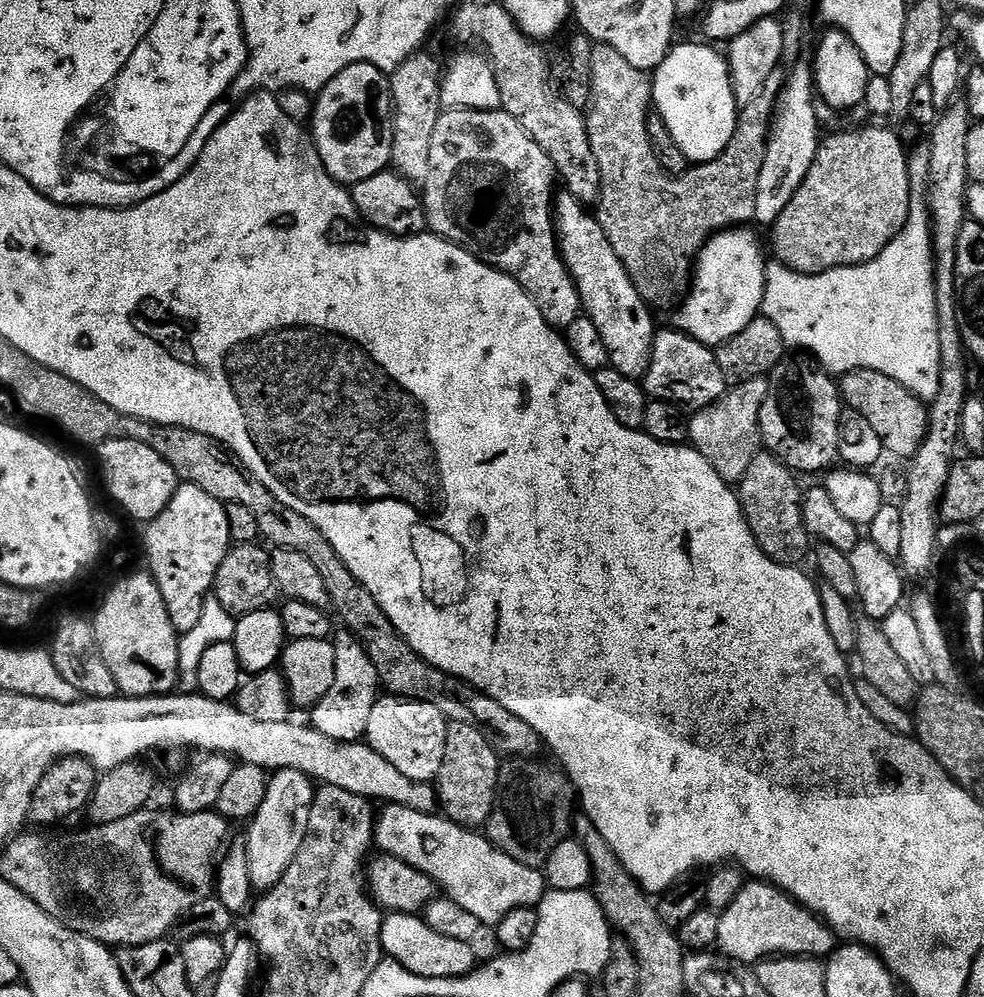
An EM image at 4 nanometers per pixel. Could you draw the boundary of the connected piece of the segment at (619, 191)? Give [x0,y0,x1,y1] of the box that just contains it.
[586,44,786,306]

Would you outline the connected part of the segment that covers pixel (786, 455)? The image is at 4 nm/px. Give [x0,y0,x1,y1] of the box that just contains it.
[760,360,842,474]

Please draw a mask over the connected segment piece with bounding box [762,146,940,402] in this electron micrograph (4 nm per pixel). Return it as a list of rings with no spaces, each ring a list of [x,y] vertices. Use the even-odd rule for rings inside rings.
[[[927,146],[911,149],[908,157],[908,173],[912,183],[912,209],[908,215],[908,222],[904,229],[898,233],[895,240],[878,258],[874,258],[868,264],[859,264],[853,268],[835,268],[829,272],[824,272],[820,276],[807,276],[798,274],[790,270],[779,262],[769,263],[766,270],[766,286],[764,287],[764,306],[762,314],[782,334],[785,345],[789,349],[801,348],[804,352],[809,352],[829,373],[843,374],[845,372],[857,372],[859,368],[866,370],[878,370],[878,374],[886,374],[894,382],[906,386],[908,392],[925,402],[931,402],[940,390],[940,323],[936,317],[936,262],[932,250],[932,225],[930,223],[930,213],[928,210],[928,167],[930,166],[930,150]]]

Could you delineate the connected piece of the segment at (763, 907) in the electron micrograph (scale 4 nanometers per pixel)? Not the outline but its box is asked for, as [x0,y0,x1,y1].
[718,882,838,966]

